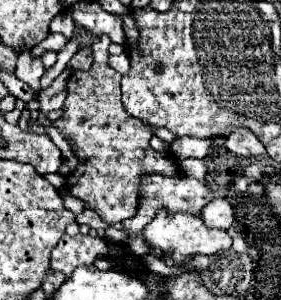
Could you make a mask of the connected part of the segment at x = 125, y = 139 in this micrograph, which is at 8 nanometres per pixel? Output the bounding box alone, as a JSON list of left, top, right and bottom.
[53,36,181,224]

